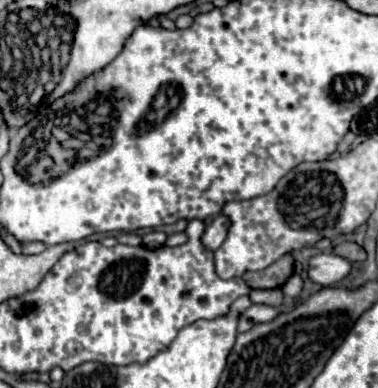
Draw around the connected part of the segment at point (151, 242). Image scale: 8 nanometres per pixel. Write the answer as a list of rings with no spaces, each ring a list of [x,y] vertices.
[[[148,232],[148,234],[142,236],[142,244],[144,244],[146,248],[150,248],[150,250],[162,248],[164,242],[166,242],[166,234],[164,234],[164,232]]]

